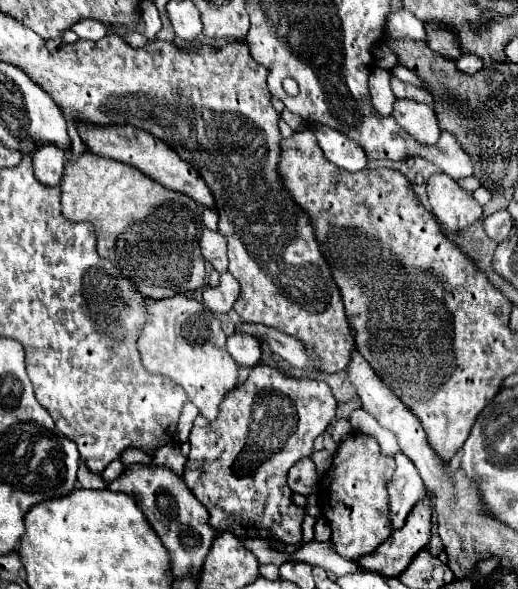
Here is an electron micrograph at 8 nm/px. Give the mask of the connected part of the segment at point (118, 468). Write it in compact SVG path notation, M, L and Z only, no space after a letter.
M115 460L113 464L109 464L109 468L105 468L105 472L101 474L101 476L105 476L105 480L107 482L113 482L119 474L123 474L125 472L125 464L121 462L121 460Z

